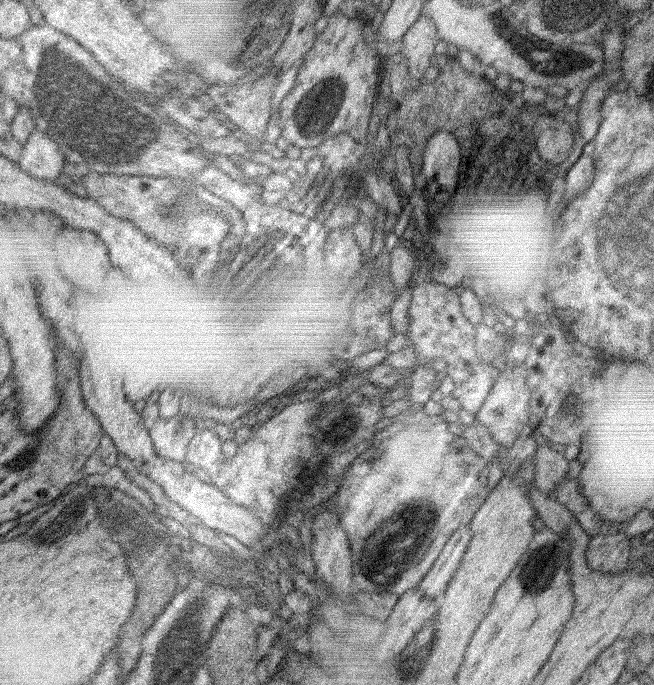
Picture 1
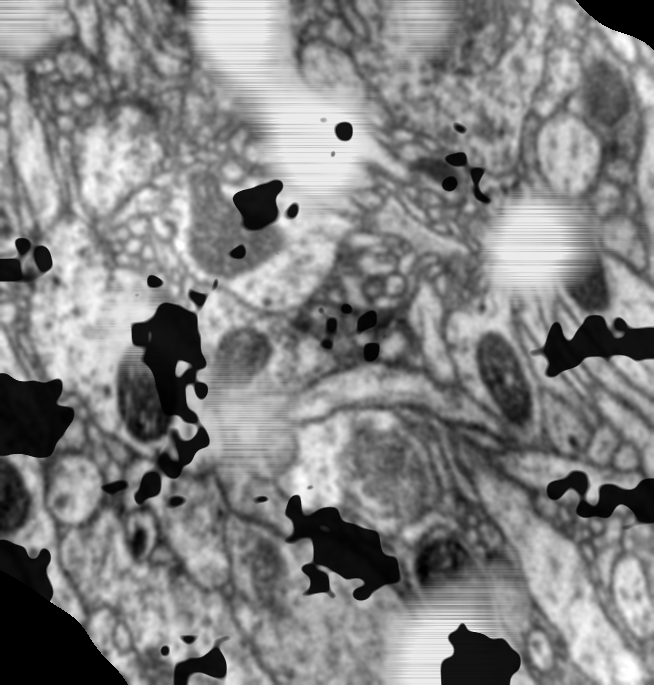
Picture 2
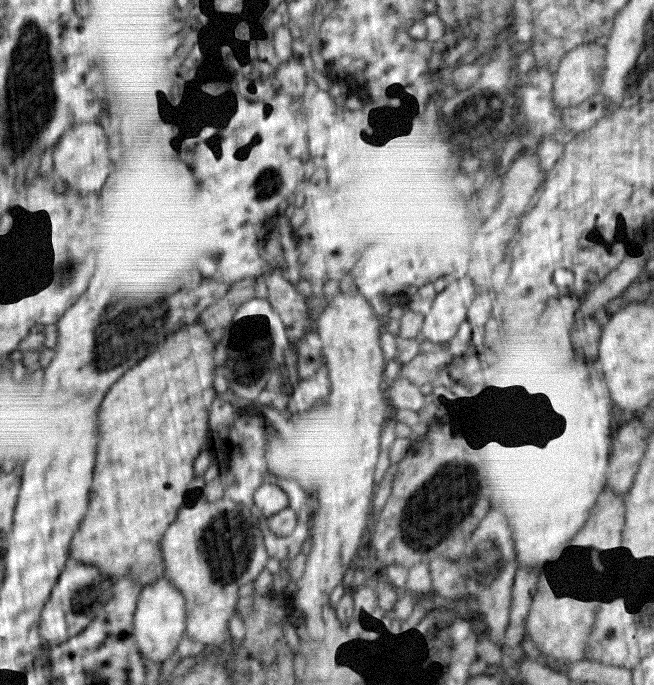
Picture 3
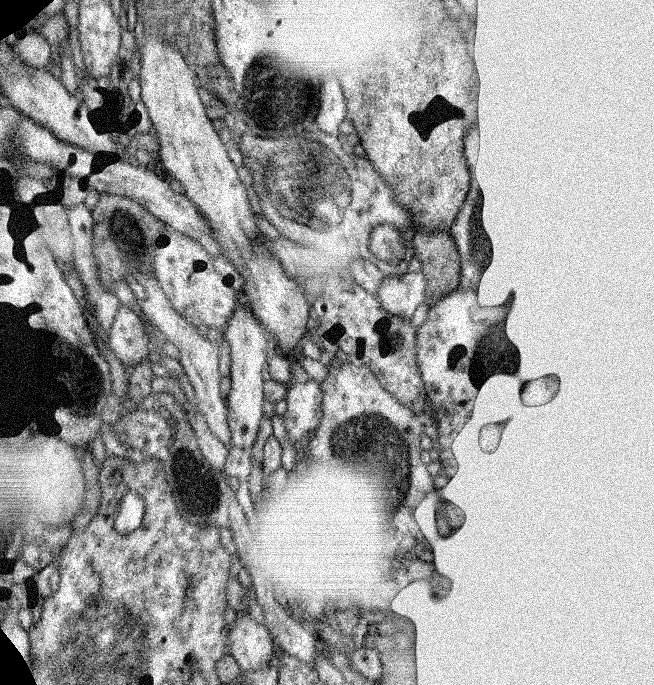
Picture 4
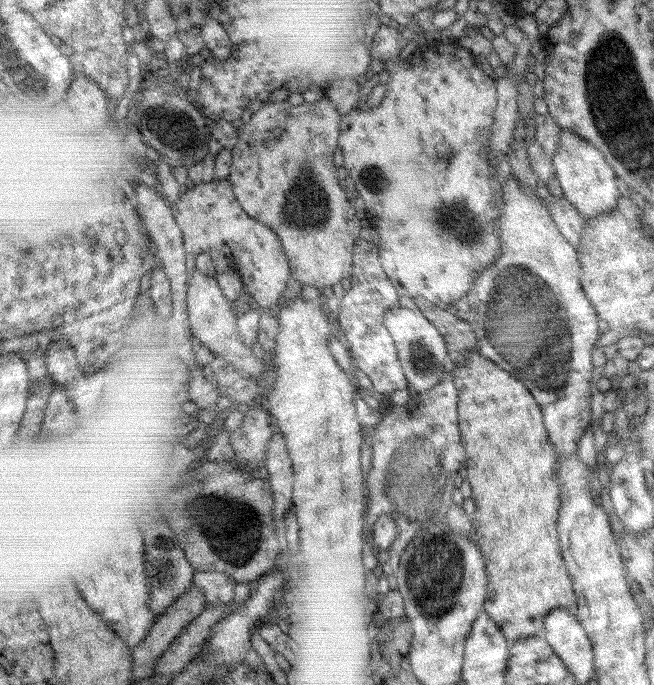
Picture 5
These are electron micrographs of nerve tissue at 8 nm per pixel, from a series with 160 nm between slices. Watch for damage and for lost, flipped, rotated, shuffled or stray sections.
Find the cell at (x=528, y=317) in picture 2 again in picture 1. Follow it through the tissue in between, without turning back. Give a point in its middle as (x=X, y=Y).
(x=436, y=584)

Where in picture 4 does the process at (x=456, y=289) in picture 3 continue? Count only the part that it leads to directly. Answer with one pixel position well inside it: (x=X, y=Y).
(x=245, y=337)

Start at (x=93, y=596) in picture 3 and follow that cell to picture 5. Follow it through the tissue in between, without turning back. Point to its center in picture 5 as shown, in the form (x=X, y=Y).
(x=562, y=631)

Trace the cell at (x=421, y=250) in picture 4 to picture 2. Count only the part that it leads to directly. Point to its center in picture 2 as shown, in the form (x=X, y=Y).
(x=248, y=494)

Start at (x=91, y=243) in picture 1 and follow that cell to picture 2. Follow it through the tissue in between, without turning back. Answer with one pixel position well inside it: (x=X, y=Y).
(x=77, y=491)

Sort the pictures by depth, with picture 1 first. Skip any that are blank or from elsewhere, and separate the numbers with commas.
1, 2, 4, 5, 3

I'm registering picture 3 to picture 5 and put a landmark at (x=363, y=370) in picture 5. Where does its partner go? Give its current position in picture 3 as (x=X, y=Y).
(x=306, y=373)

